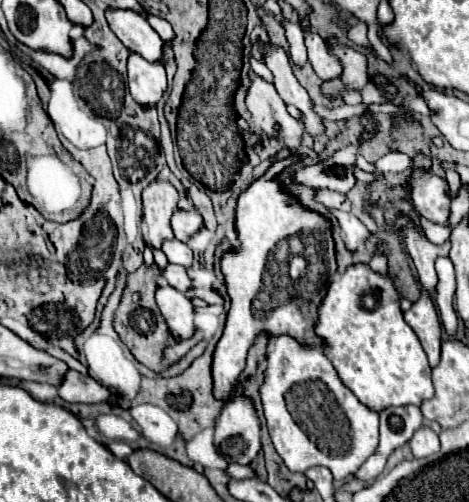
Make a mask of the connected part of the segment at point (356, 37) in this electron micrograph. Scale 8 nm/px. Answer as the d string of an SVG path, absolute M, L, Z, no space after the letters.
M359 22L355 26L352 26L348 31L347 37L355 45L362 46L365 49L368 49L370 46L367 37L367 26L363 22Z

